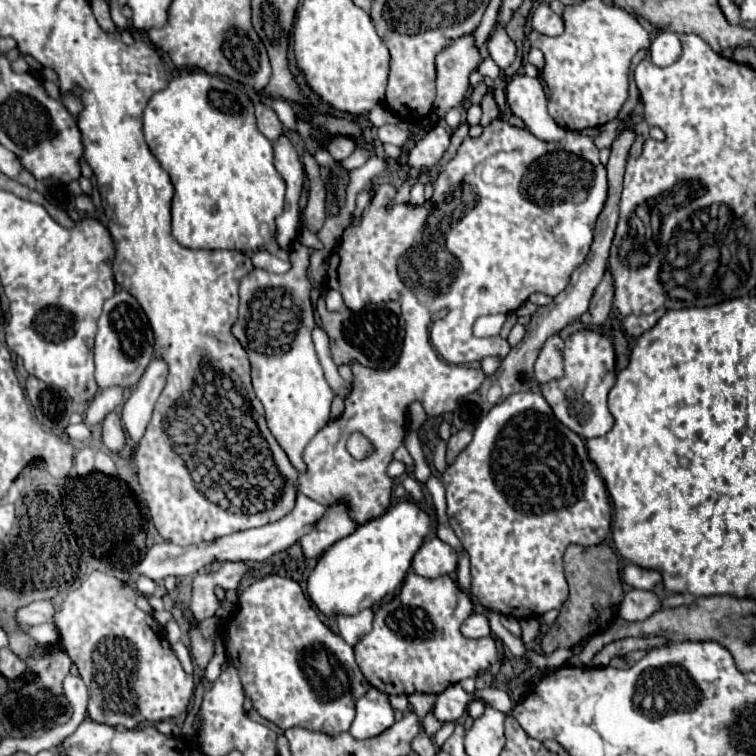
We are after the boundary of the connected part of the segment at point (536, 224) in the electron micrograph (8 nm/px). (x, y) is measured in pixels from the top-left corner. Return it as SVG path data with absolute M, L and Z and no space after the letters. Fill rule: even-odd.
M494 119L488 127L484 127L480 137L484 139L484 159L490 159L490 155L496 155L498 151L506 151L506 155L514 159L514 167L508 167L504 181L498 179L498 183L474 183L474 207L470 207L470 203L466 203L466 207L454 207L454 195L432 195L432 199L424 201L422 205L398 203L388 209L388 203L394 199L394 187L380 185L372 195L368 211L362 213L358 225L352 223L344 231L338 249L328 259L328 265L332 261L336 263L336 289L340 291L348 309L358 312L369 304L398 301L406 319L406 337L398 363L390 369L370 369L354 361L350 365L354 383L346 397L346 409L342 417L330 421L322 431L318 431L304 451L308 473L300 475L298 491L326 507L330 503L338 503L338 499L346 499L346 503L350 503L350 517L358 525L376 519L390 505L392 479L388 477L386 467L392 461L392 453L404 441L408 405L412 401L422 401L428 415L442 415L454 411L458 399L478 391L486 379L482 369L454 367L452 363L442 361L438 363L438 353L430 345L428 333L432 315L440 309L446 309L448 303L468 305L468 315L488 315L488 311L508 315L536 291L556 297L566 289L574 269L582 265L582 259L586 259L596 217L606 203L606 167L600 163L598 147L590 137L580 135L578 131L568 131L560 141L542 141L526 129L512 127L506 119ZM418 295L430 297L420 301ZM354 431L364 433L376 449L364 461L356 461L346 451L348 435Z

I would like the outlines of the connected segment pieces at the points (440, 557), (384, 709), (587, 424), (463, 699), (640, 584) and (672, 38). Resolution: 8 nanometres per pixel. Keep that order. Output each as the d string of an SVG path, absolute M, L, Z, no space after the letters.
M438 537L426 539L412 559L414 573L426 579L450 575L456 571L456 567L458 567L456 551L450 545L442 543Z
M370 689L362 699L356 701L356 719L350 727L354 739L370 739L394 725L394 711L388 703L388 695Z
M580 329L566 337L562 355L564 355L564 377L550 383L542 383L540 393L550 403L554 415L580 437L592 439L606 435L612 429L614 421L606 407L606 395L610 387L616 383L614 339L592 329Z
M460 683L450 685L446 691L442 691L436 699L436 707L434 707L434 715L440 721L458 721L466 709L466 705L474 699L474 695L466 693Z
M628 563L622 571L622 579L628 587L634 587L634 589L654 589L654 585L660 583L660 573Z
M662 31L656 35L656 39L650 45L650 57L658 67L668 67L670 63L674 63L674 59L678 59L678 55L682 55L682 47L680 47L680 39L676 33L672 31Z

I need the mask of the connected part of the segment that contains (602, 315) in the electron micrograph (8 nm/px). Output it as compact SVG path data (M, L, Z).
M608 269L602 283L596 287L596 293L590 301L588 311L580 317L580 321L584 325L602 325L612 309L612 301L614 301L614 279Z

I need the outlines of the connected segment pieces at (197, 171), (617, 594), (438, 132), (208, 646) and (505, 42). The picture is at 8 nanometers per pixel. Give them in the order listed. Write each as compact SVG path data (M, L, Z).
M192 71L192 73L182 73L178 77L174 77L166 89L158 91L146 111L144 111L144 137L146 137L146 143L150 147L150 151L156 155L156 159L160 161L162 169L170 175L172 179L172 185L174 185L174 201L172 201L172 235L176 237L176 241L182 245L182 247L188 247L188 249L236 249L236 251L242 251L242 253L254 253L258 251L260 247L264 247L266 243L270 243L276 235L276 217L282 213L282 207L284 207L284 179L278 175L278 171L274 169L272 165L272 143L258 131L258 127L254 129L254 105L252 101L242 93L238 91L232 83L224 81L222 77L216 77L216 75L208 75L204 71Z
M600 543L594 547L570 545L564 553L564 569L566 569L568 585L570 585L570 597L566 605L560 609L560 615L554 621L552 629L542 639L542 651L546 655L562 647L570 649L576 643L580 643L584 637L600 631L604 623L612 621L618 609L618 603L624 597L618 555L614 553L614 549L610 549L608 543Z
M438 123L414 145L414 149L408 155L408 165L416 169L430 167L440 161L448 145L450 145L450 133L444 129L442 123Z
M196 627L190 629L190 635L192 635L192 649L190 649L190 653L192 653L194 661L198 663L198 667L206 669L206 665L214 657L214 645L216 643L210 641L210 639L204 639Z
M494 29L488 39L488 51L500 69L506 69L516 59L516 45L504 29Z

